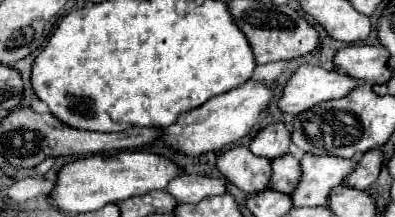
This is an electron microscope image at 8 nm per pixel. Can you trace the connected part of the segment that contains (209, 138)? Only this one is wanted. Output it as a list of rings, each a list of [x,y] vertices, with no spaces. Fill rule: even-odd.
[[[249,80],[243,86],[233,88],[231,92],[219,94],[219,96],[207,100],[203,106],[187,112],[187,114],[181,114],[177,118],[177,122],[165,130],[163,142],[169,148],[175,148],[175,150],[191,154],[191,156],[199,156],[199,154],[205,154],[211,150],[221,150],[223,146],[233,144],[239,138],[247,136],[259,124],[259,116],[269,106],[271,98],[273,98],[273,84]]]

